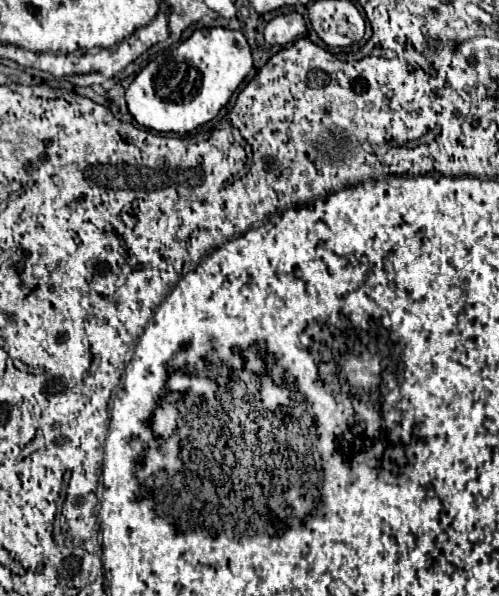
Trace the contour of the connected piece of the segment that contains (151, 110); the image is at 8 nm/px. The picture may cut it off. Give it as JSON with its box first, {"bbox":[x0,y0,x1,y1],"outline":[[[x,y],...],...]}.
{"bbox":[126,28,252,132],"outline":[[[200,28],[186,42],[154,58],[128,86],[126,102],[134,120],[156,132],[190,132],[206,122],[210,122],[222,106],[228,104],[234,90],[242,84],[246,74],[252,70],[252,52],[242,32],[226,28]]]}

